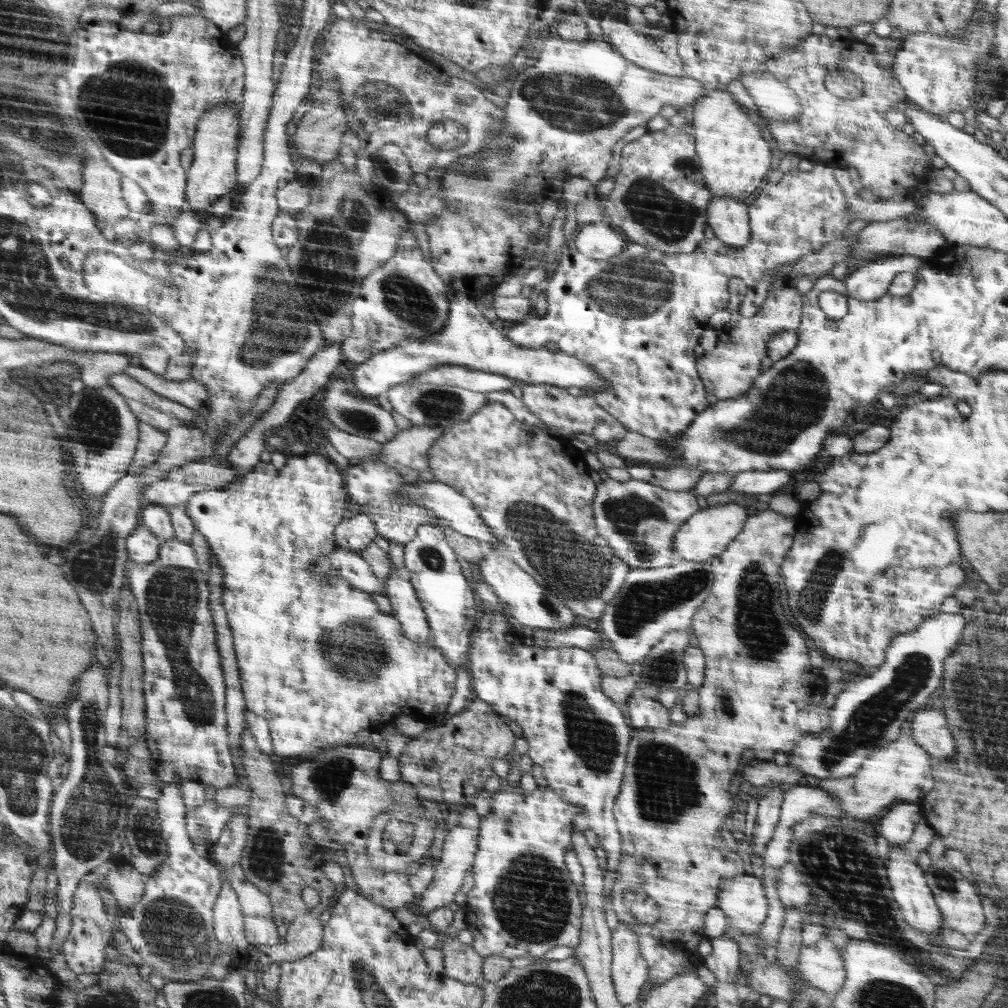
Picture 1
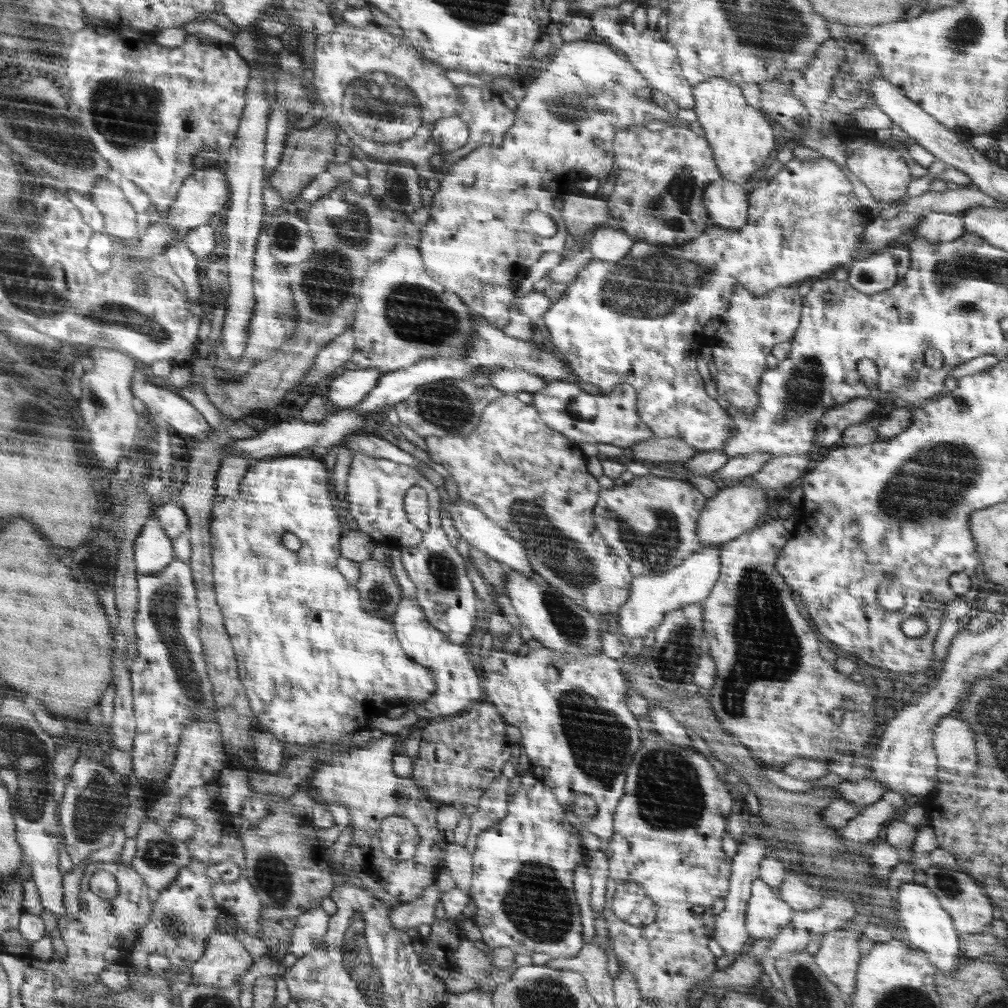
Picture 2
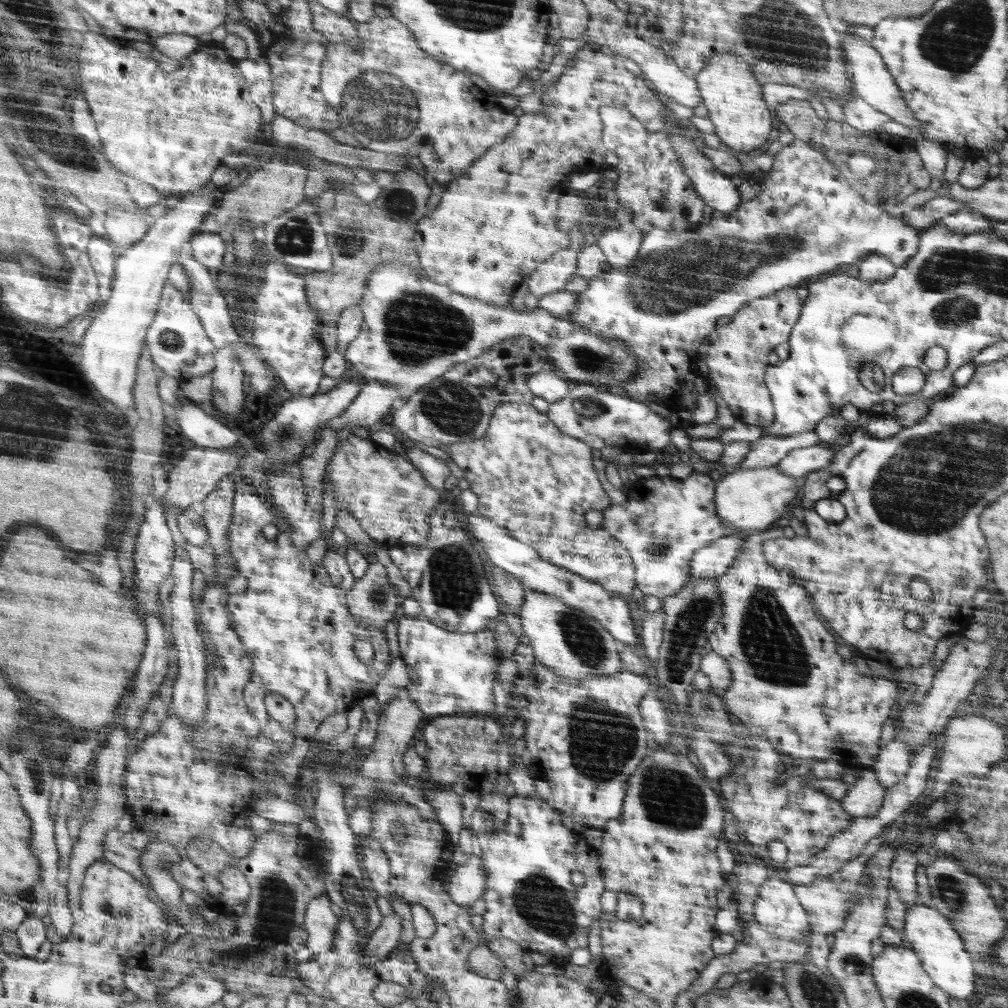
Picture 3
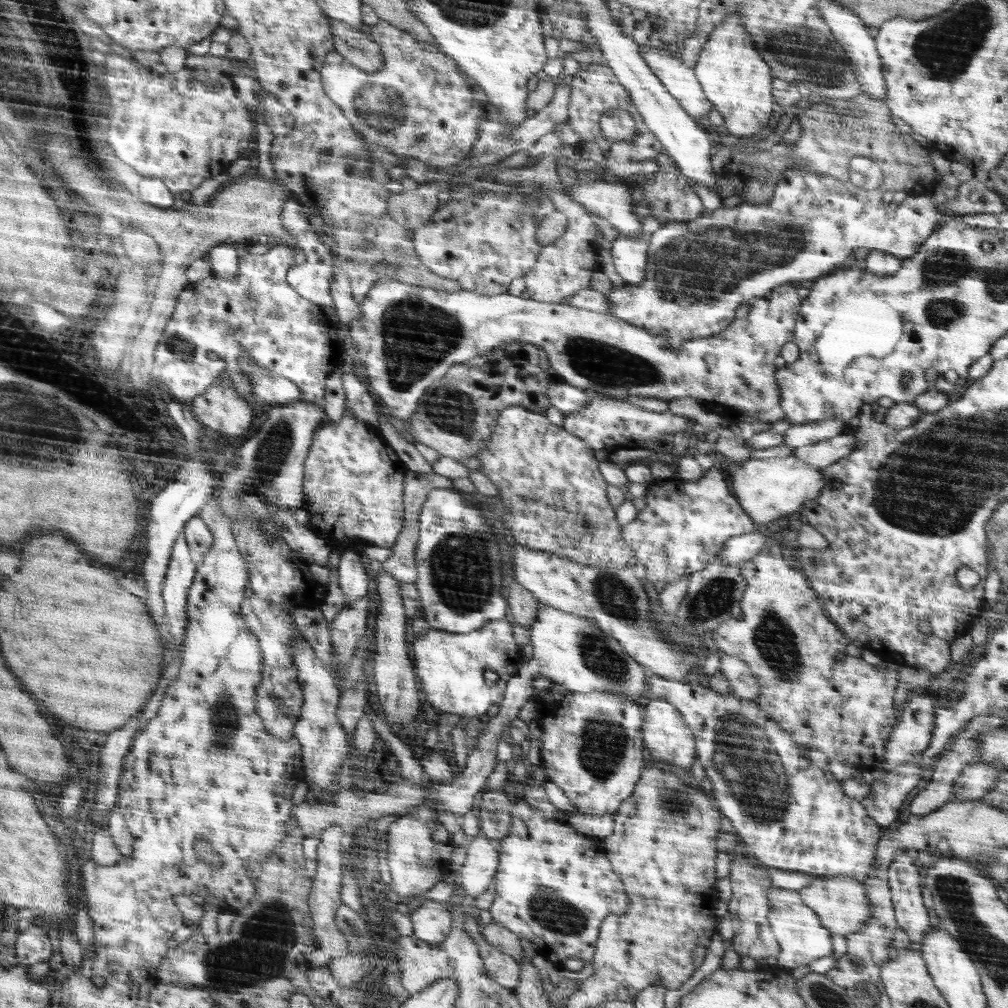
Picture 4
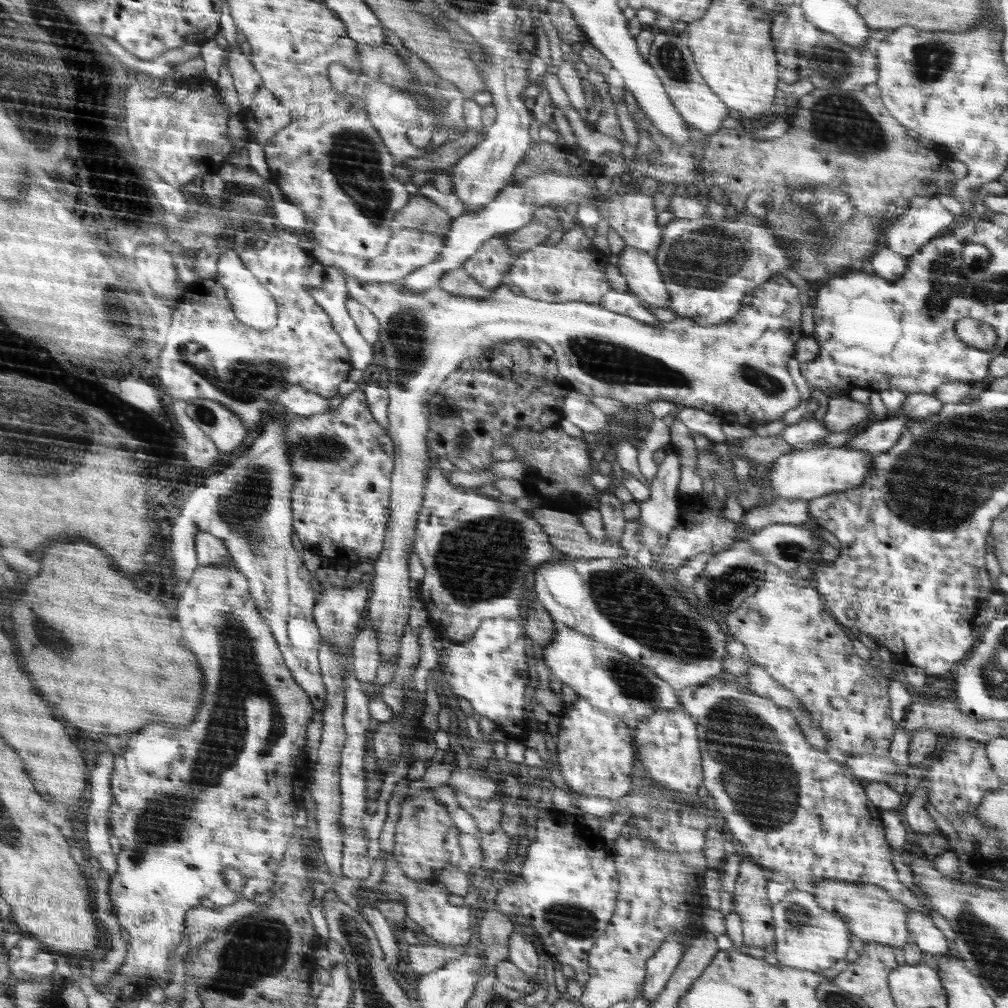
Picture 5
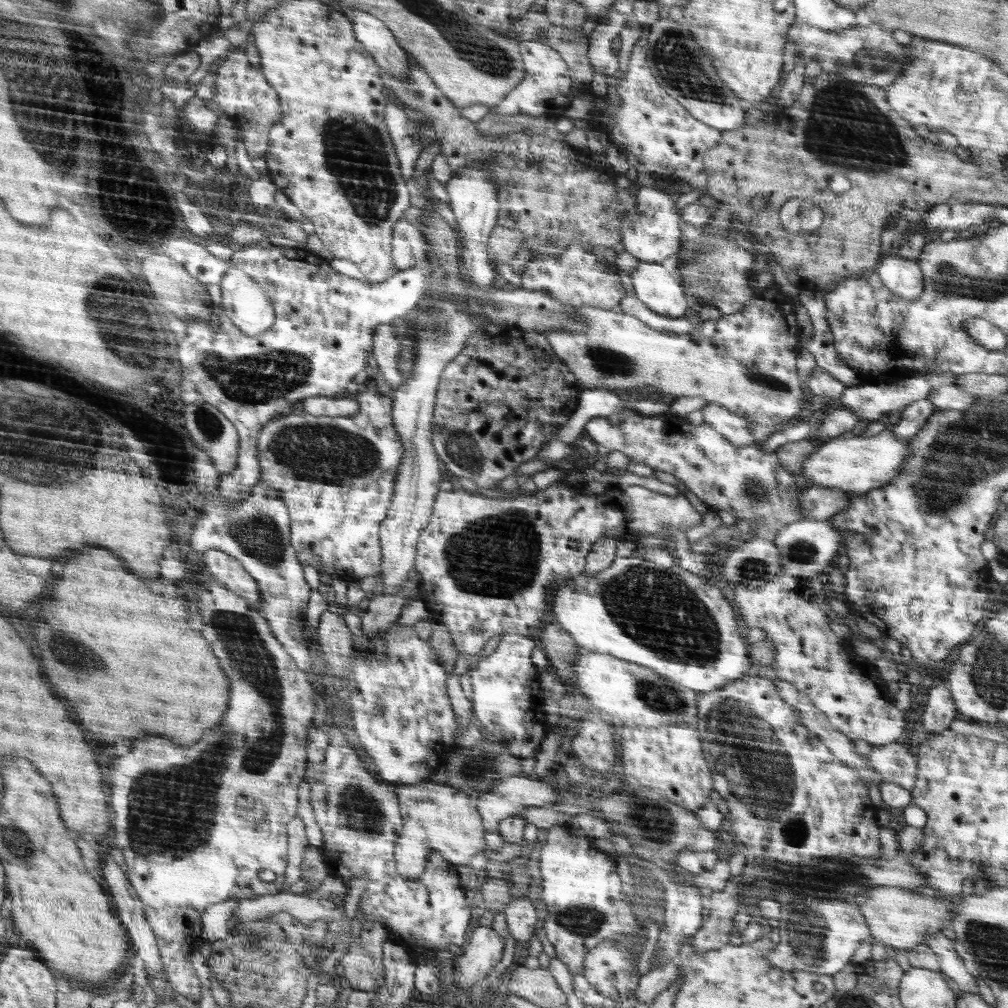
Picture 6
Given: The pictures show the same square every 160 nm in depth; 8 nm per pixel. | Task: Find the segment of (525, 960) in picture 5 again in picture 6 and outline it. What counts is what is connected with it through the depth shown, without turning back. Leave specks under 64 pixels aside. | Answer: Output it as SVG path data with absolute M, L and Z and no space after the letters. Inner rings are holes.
M521 895L518 900L510 900L505 909L508 932L515 938L517 944L526 944L528 950L530 938L539 927L539 918L531 900Z

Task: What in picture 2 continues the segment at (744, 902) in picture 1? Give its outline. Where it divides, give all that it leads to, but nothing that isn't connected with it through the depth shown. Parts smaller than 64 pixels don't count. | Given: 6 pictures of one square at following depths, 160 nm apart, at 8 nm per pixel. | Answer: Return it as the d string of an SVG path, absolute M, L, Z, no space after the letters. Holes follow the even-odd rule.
M762 879L752 882L744 924L750 937L754 939L776 937L780 932L780 928L792 921L792 913L792 908L784 902L779 891L772 891L772 887L768 887L768 884L764 883Z

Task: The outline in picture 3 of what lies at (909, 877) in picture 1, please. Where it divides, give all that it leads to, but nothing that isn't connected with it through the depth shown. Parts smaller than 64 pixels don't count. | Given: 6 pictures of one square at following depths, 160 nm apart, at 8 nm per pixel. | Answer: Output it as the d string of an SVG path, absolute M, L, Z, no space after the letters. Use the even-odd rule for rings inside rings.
M923 905L907 908L906 924L903 926L905 942L920 958L924 970L934 980L935 986L947 992L949 996L961 1001L968 1001L974 993L976 976L972 970L971 954L968 954L966 943L954 929L954 924L946 915L940 914L934 907Z

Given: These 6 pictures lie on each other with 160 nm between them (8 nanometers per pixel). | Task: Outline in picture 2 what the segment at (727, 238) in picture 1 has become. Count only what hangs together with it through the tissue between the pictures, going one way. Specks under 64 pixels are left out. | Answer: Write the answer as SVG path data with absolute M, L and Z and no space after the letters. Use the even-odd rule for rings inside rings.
M725 178L709 182L703 201L713 225L726 230L738 230L747 224L751 200L748 188L743 185L734 184Z

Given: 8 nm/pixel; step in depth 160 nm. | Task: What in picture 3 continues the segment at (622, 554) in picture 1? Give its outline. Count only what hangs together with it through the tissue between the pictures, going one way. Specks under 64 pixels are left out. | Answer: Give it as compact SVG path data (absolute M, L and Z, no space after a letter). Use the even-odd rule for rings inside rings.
M693 472L684 479L657 477L654 474L645 479L638 478L630 489L631 493L624 504L604 510L602 526L630 551L636 567L636 584L644 595L652 594L661 599L676 594L690 580L692 558L696 552L719 538L742 534L738 526L727 526L727 522L720 517L716 504L717 483L709 474Z

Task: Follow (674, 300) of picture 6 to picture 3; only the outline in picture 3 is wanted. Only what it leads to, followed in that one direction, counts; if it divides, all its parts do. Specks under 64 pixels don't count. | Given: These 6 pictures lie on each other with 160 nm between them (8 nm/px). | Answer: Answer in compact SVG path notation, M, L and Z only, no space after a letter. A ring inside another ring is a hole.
M632 223L620 226L610 224L598 238L597 245L612 268L624 269L638 258L644 236L643 231Z

